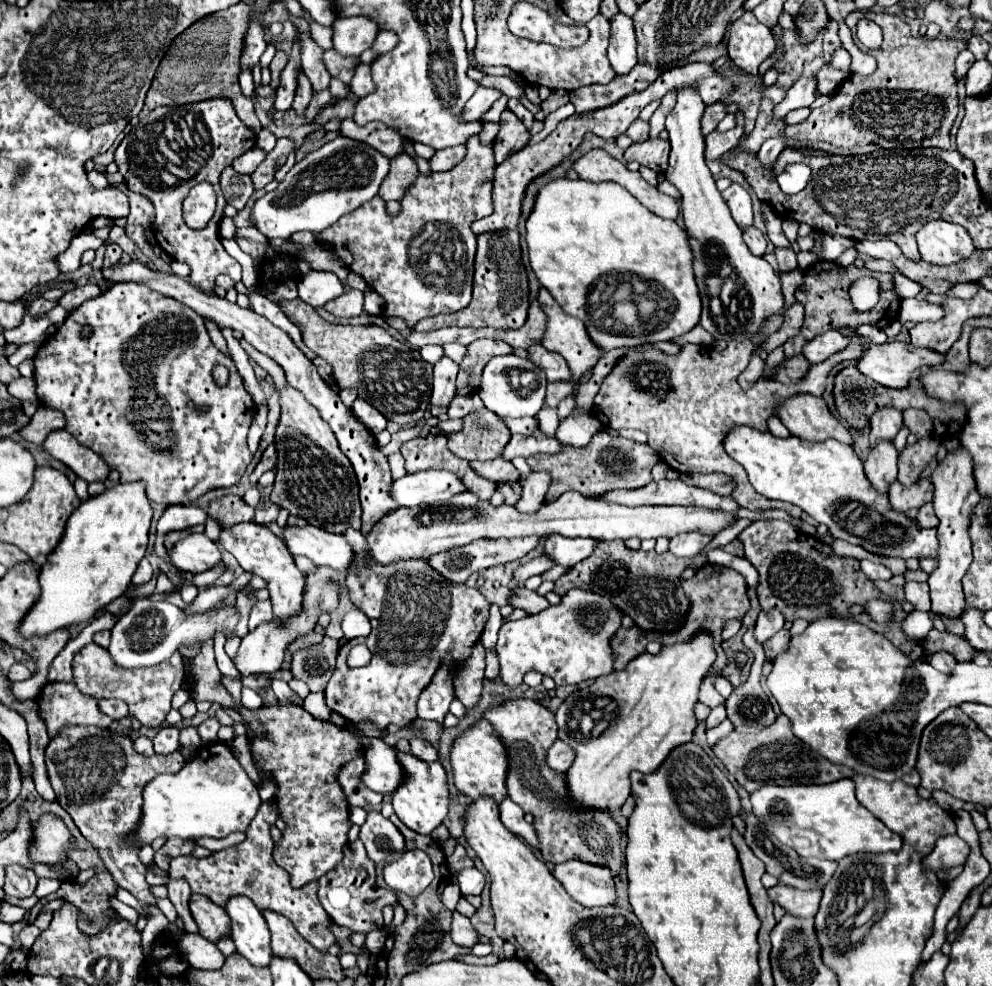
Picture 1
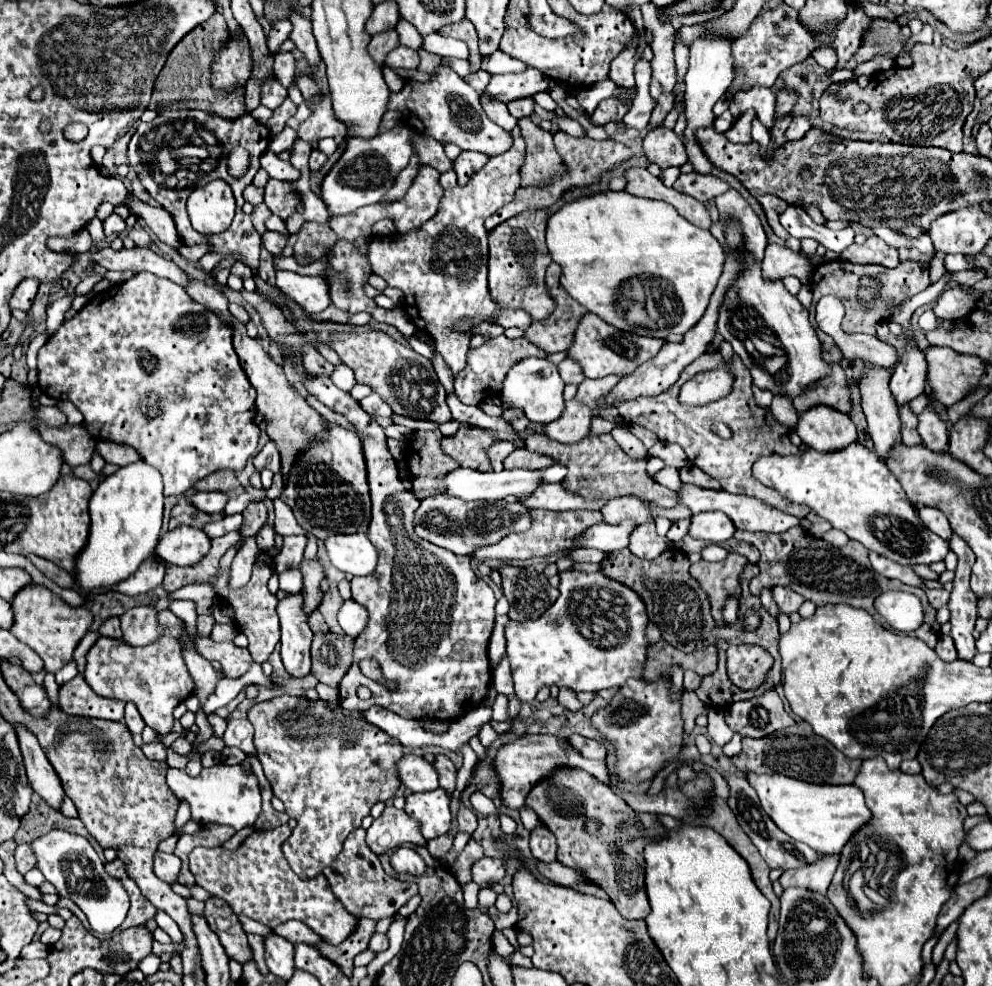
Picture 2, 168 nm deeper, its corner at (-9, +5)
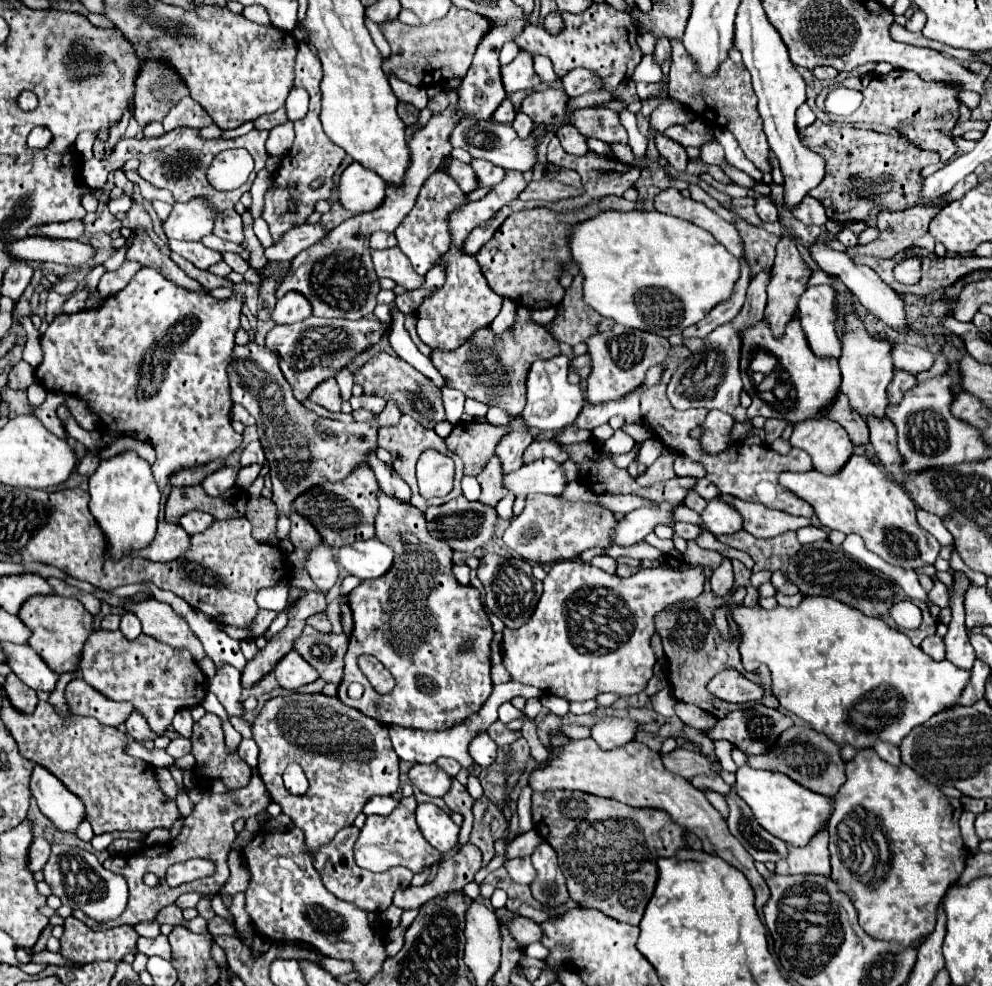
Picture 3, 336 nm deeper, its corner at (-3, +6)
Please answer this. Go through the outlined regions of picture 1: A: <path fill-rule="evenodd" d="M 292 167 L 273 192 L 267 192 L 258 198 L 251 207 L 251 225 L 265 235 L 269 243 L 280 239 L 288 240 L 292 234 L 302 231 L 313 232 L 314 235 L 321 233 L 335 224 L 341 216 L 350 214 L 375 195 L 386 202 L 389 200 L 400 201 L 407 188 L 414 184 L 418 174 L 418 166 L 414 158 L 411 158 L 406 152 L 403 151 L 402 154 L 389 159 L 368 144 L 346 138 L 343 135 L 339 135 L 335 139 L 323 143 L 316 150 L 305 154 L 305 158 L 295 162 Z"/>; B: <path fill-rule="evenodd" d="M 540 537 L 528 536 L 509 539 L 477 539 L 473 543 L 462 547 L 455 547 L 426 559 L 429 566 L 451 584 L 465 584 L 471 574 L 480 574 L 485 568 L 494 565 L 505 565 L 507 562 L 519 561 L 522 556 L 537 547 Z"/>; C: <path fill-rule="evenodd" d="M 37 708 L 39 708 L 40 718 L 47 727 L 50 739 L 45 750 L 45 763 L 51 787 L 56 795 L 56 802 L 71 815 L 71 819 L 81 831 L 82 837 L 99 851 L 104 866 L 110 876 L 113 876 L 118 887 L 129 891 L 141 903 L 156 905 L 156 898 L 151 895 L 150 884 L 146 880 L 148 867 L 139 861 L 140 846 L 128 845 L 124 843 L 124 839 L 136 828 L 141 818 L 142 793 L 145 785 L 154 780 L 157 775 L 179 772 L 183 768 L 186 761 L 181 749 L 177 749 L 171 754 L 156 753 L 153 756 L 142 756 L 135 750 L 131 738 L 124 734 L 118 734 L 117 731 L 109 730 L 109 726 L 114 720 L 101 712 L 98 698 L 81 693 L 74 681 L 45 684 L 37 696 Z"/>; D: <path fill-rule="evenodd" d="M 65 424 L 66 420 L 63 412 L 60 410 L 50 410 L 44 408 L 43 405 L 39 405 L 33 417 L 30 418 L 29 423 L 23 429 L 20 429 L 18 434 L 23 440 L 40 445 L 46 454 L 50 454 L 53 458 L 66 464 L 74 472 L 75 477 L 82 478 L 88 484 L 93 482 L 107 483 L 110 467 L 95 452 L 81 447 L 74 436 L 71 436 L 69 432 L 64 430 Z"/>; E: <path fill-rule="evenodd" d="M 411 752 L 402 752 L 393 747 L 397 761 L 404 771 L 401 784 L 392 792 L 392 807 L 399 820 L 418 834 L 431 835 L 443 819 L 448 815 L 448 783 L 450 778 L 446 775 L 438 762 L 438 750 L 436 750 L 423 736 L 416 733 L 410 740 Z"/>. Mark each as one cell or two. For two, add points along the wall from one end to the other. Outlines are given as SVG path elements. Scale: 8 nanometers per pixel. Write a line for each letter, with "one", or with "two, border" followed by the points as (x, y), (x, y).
A: two, border (390, 159), (389, 169), (380, 182), (378, 194)
B: one
C: two, border (108, 728), (92, 725), (67, 725), (50, 739)
D: two, border (63, 429), (53, 429), (42, 440), (40, 445)
E: two, border (410, 752), (422, 760), (437, 760)

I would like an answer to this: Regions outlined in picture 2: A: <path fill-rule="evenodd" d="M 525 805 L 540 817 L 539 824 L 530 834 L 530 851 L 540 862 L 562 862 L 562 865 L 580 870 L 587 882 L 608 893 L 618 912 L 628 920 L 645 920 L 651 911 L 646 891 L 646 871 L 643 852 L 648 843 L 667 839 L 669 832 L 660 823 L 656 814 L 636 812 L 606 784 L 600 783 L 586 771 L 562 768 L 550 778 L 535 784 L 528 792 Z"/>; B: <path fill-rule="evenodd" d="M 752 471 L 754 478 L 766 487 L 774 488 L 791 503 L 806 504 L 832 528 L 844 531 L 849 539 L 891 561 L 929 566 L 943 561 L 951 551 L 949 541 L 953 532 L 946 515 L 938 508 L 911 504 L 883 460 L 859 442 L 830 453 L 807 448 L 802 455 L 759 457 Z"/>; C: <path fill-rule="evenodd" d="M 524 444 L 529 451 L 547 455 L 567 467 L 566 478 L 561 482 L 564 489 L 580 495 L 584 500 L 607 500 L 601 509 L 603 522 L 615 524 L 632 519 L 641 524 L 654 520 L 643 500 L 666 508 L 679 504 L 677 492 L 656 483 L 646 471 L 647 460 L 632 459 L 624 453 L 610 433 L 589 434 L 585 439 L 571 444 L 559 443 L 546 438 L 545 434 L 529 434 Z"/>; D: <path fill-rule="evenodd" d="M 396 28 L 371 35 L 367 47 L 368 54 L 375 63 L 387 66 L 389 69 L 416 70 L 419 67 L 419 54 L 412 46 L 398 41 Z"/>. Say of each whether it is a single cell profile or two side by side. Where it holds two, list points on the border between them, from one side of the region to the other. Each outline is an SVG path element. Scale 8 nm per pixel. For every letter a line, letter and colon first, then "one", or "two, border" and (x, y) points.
A: two, border (541, 824), (554, 836), (557, 859)
B: two, border (918, 506), (916, 511), (919, 518), (934, 533), (948, 541)
C: two, border (607, 500), (625, 495), (633, 495), (642, 500)
D: two, border (402, 43), (396, 46), (383, 59), (383, 65)

